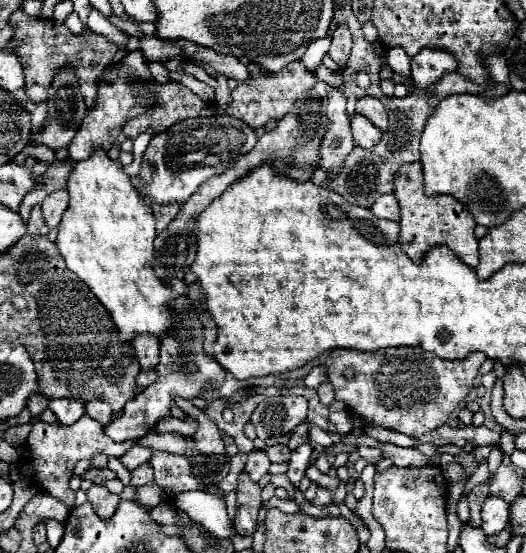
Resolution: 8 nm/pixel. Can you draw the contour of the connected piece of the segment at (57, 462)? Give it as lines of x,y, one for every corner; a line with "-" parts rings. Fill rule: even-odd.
33,393
27,401
27,409
31,411
31,433
27,437
27,457
23,459
25,467
33,469
33,481
41,485
43,491
65,503
69,509
75,507
75,491
69,487
69,479
73,477
73,469
77,461
81,459
91,459
95,453
103,453
109,457
121,457
129,447
135,445
135,441
125,441
125,443
115,443
105,435
105,429
99,421
91,417
81,417
77,423
65,427
65,425
47,425
39,421
39,415
47,407
47,397
41,393

